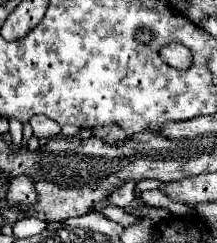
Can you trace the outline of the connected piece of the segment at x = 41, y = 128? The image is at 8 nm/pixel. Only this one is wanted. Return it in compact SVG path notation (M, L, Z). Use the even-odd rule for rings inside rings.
M34 116L30 119L30 126L34 130L34 136L40 140L50 140L50 138L58 136L58 132L60 132L60 124L46 116Z

